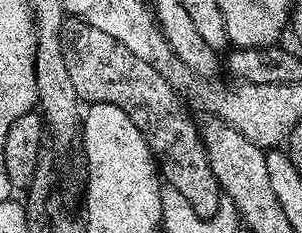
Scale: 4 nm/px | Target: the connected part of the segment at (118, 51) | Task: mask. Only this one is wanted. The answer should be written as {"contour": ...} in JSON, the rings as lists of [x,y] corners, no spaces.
{"contour":[[[63,20],[60,36],[64,67],[68,67],[72,87],[76,87],[79,98],[86,103],[112,103],[120,107],[120,111],[140,127],[140,135],[144,135],[158,163],[161,180],[176,187],[196,215],[210,217],[215,213],[224,194],[216,175],[212,175],[202,134],[189,111],[182,109],[183,98],[174,92],[164,75],[160,75],[156,67],[148,67],[144,59],[128,51],[128,47],[112,39],[112,35],[104,35],[104,31],[83,21]]]}

